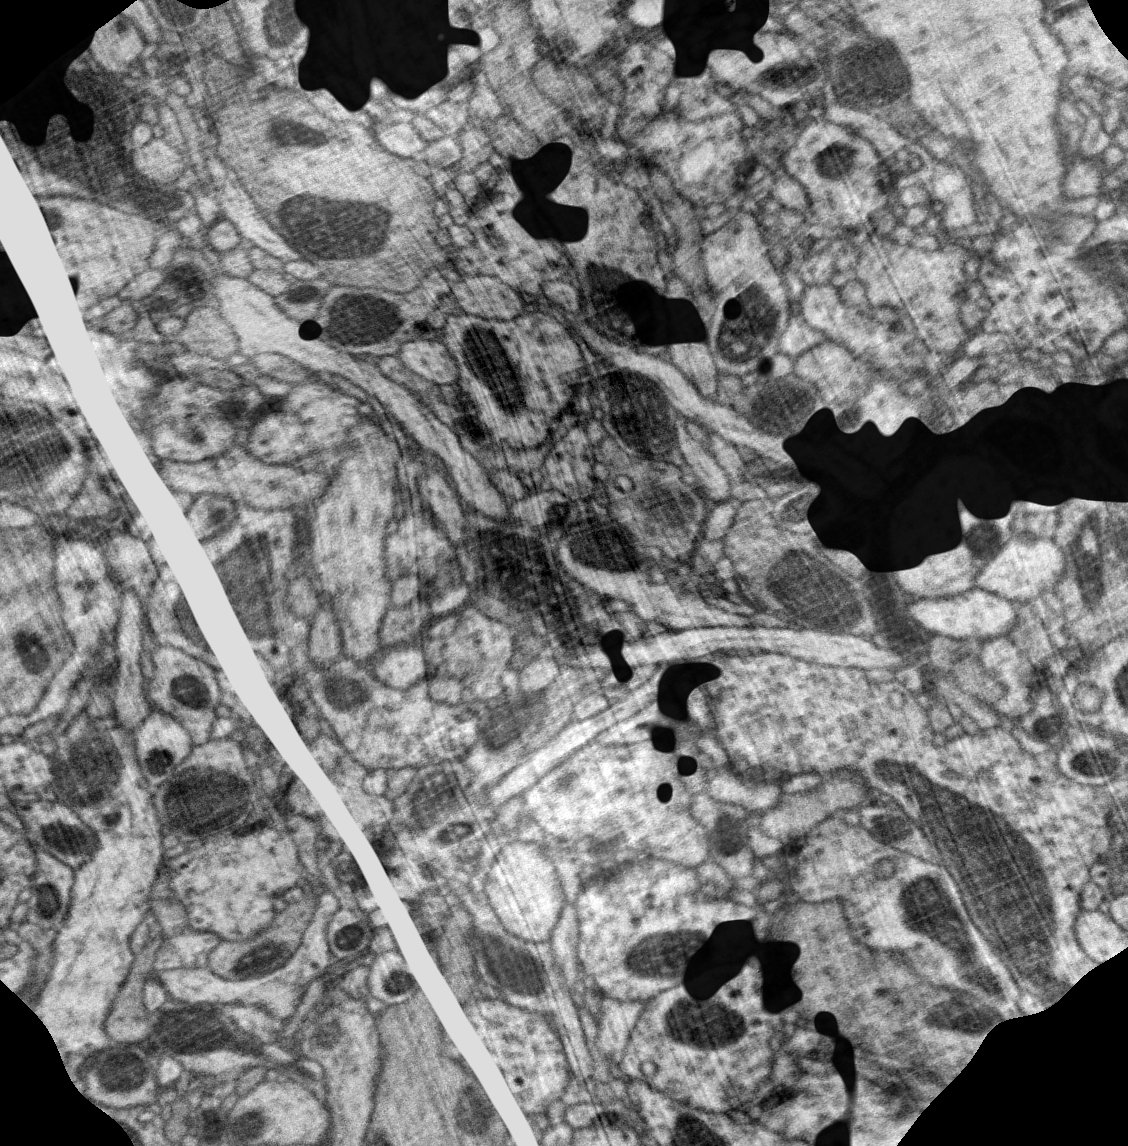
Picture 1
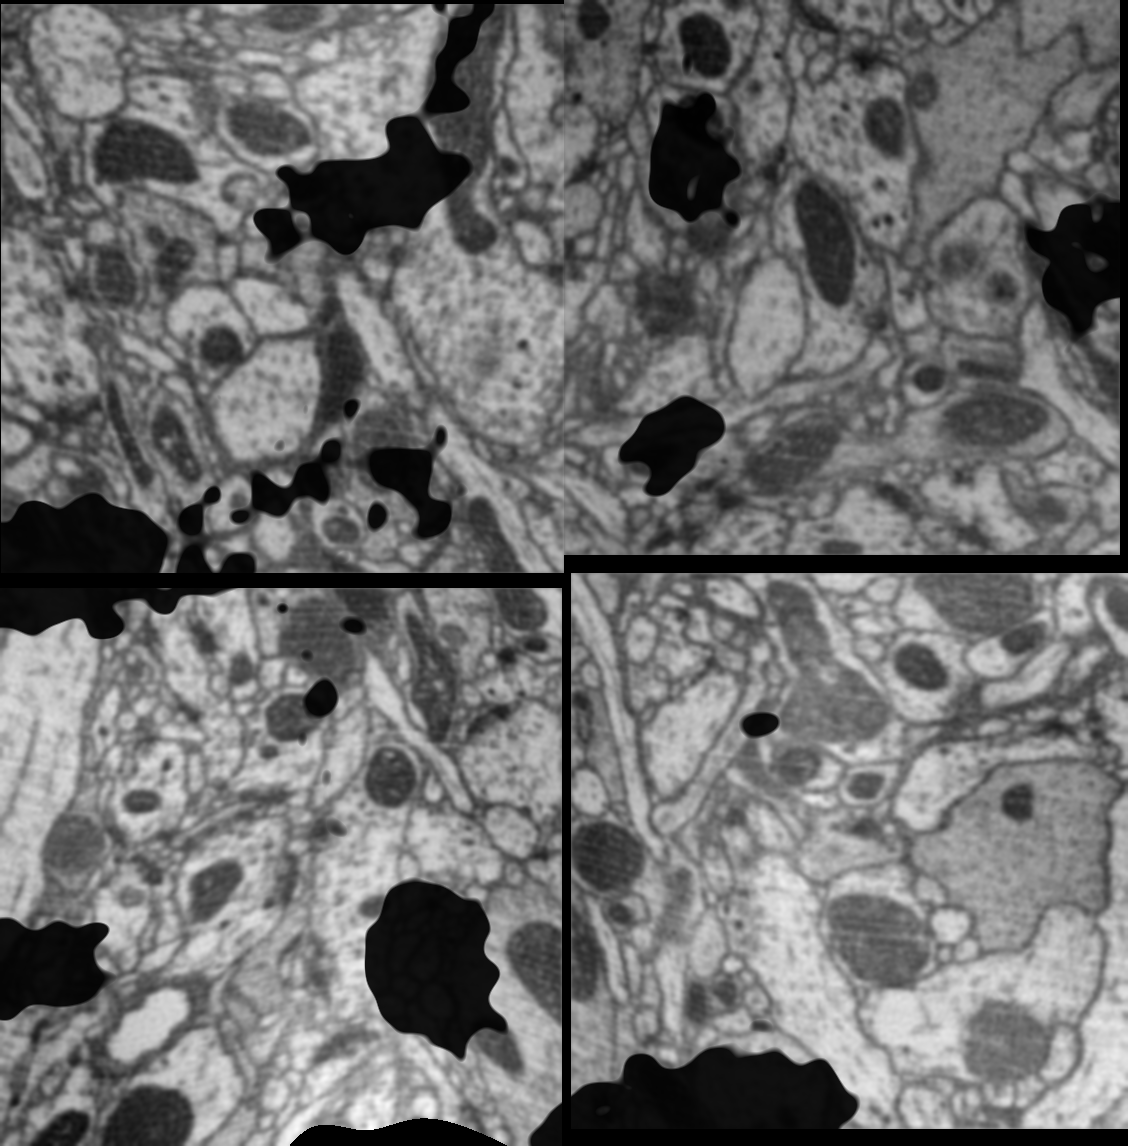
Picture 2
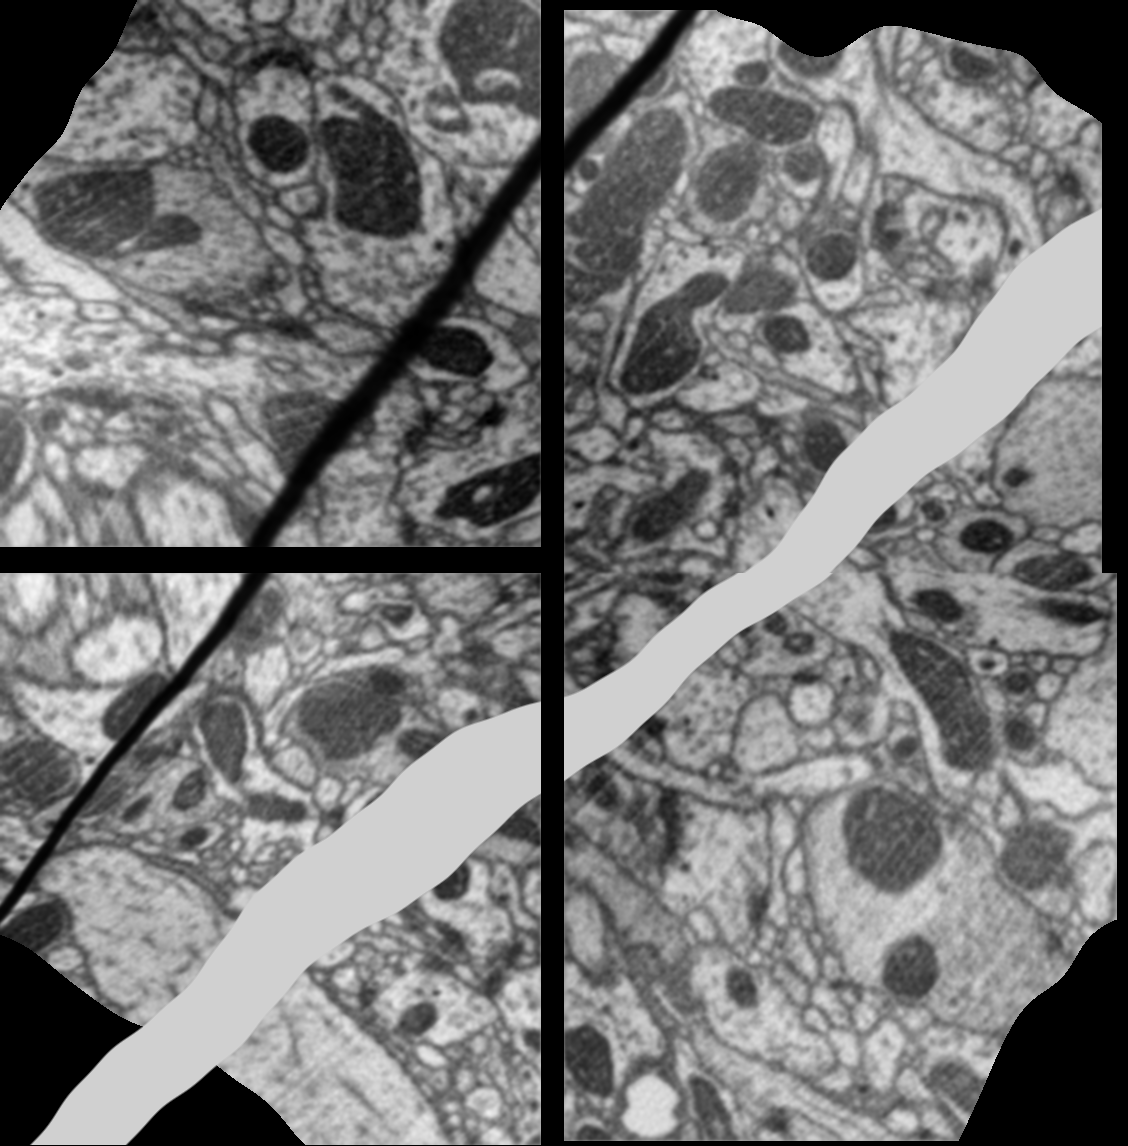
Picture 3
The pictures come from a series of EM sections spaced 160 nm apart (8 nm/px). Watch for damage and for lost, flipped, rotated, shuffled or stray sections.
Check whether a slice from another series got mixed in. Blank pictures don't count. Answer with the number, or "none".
none

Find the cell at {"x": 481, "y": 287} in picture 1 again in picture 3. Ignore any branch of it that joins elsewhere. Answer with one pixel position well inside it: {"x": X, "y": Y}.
{"x": 767, "y": 733}

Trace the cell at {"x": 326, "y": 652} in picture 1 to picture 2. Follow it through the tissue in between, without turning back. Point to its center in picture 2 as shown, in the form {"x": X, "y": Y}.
{"x": 668, "y": 817}

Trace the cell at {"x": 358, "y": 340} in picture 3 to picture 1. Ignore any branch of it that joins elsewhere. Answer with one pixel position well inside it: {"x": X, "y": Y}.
{"x": 794, "y": 815}

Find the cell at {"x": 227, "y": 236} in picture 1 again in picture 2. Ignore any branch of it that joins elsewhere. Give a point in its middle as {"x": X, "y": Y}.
{"x": 646, "y": 1022}

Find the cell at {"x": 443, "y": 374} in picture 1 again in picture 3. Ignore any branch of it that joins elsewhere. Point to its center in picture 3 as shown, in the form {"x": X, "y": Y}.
{"x": 812, "y": 700}

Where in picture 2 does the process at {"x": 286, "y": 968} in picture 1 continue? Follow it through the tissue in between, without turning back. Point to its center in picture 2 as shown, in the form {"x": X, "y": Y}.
{"x": 1042, "y": 369}

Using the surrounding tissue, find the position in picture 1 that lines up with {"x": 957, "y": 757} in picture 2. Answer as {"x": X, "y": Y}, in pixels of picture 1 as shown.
{"x": 104, "y": 637}

